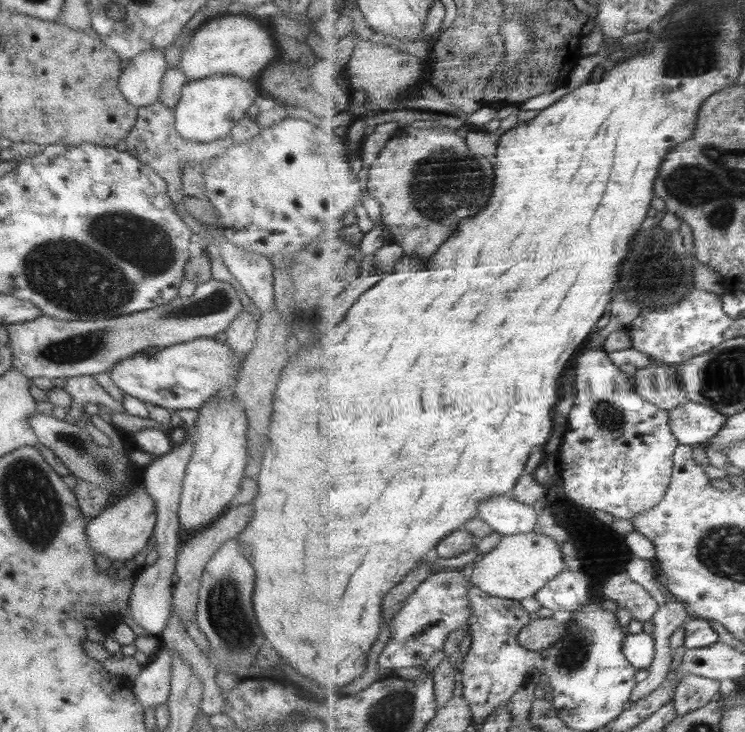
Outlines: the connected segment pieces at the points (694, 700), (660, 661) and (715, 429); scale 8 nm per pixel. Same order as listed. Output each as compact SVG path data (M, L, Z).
M685 673L678 682L677 688L674 690L675 708L677 715L685 716L689 712L695 712L705 706L708 706L719 695L719 686L712 678Z
M675 595L673 598L666 598L665 604L660 606L652 622L653 636L656 641L656 657L649 668L649 676L644 681L638 682L636 688L633 689L629 707L649 697L665 683L669 668L673 664L671 638L687 623L689 612L691 612L690 607Z
M686 402L670 411L673 434L680 444L705 446L721 430L728 416L701 403Z

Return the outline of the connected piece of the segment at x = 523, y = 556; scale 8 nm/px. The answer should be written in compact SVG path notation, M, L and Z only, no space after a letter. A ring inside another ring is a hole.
M533 531L502 536L493 550L475 561L470 582L485 594L523 601L535 597L565 569L567 564L559 542L547 534Z

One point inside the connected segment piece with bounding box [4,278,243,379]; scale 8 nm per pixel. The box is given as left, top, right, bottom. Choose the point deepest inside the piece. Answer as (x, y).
(50, 347)

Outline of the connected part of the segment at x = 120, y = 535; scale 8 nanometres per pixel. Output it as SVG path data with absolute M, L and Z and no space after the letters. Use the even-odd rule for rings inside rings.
M137 482L127 493L119 496L115 504L101 511L96 517L87 519L85 525L85 540L92 553L101 554L109 561L125 562L133 559L151 536L156 510L154 500L149 498L146 489L141 482Z

